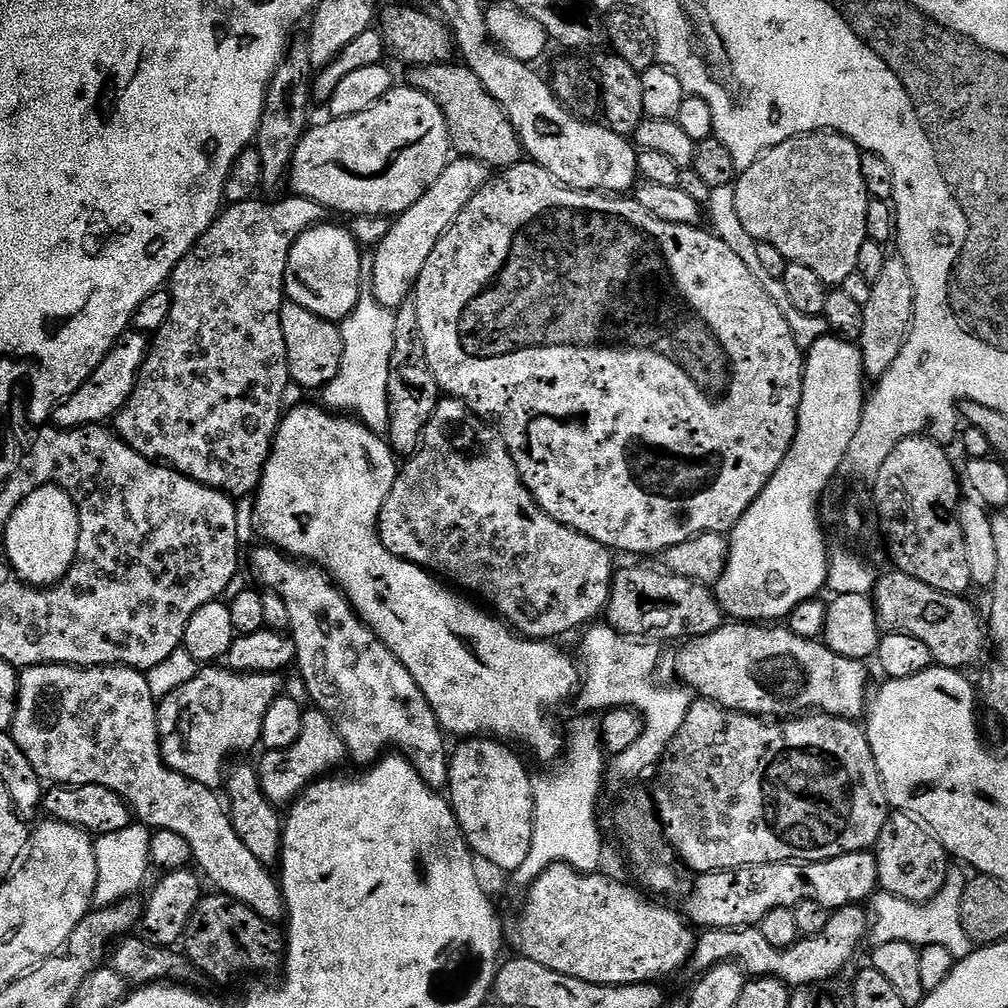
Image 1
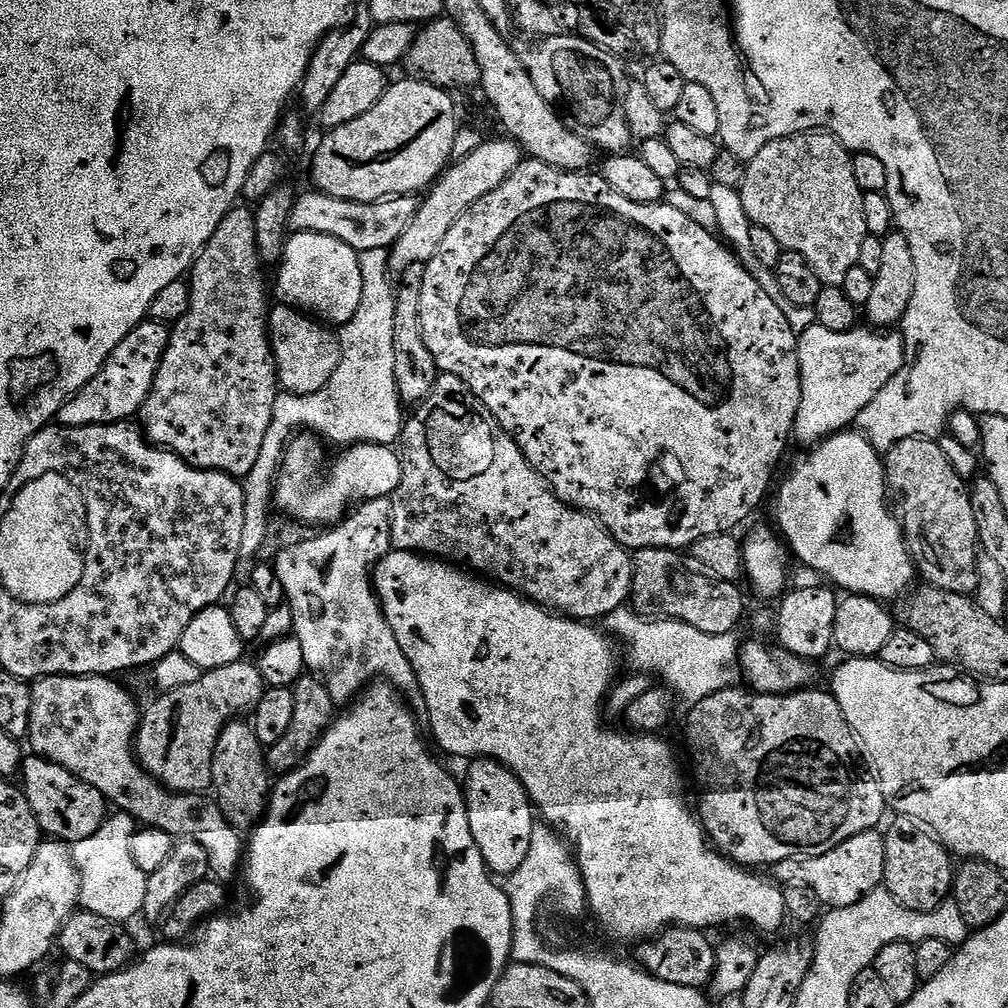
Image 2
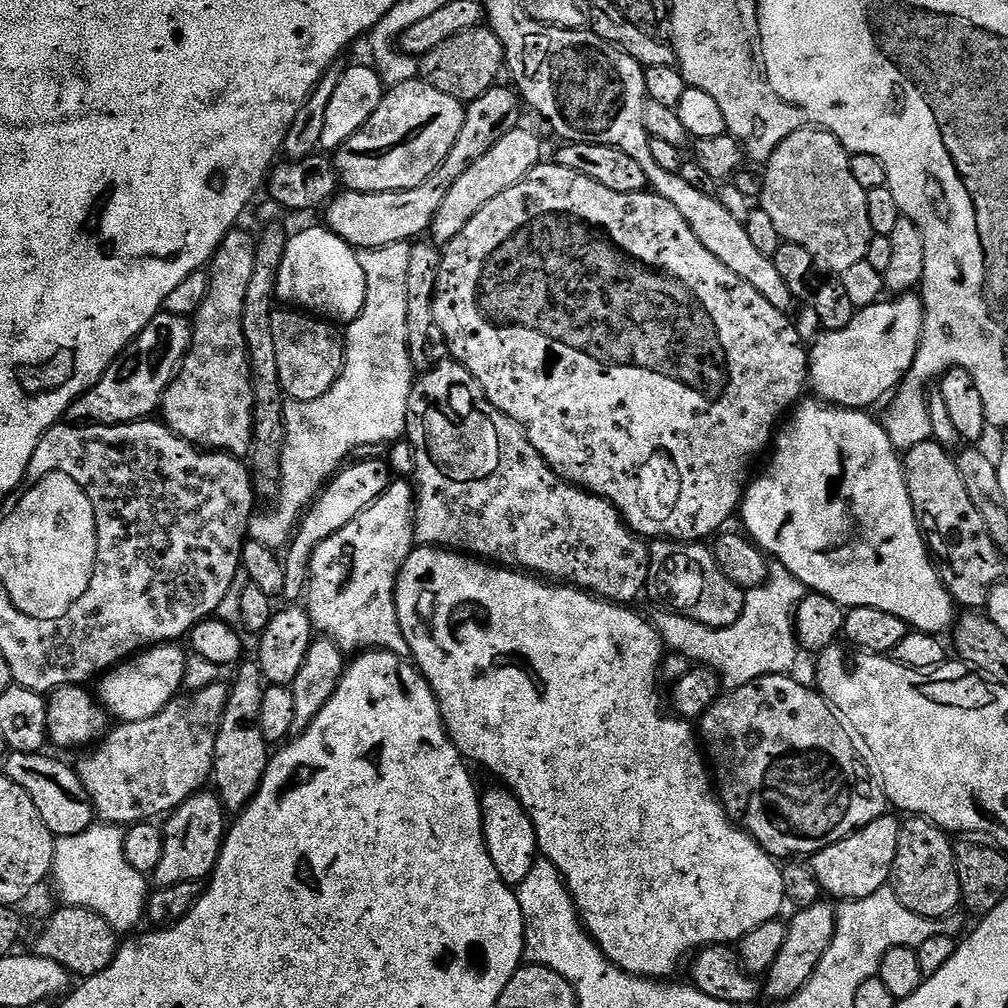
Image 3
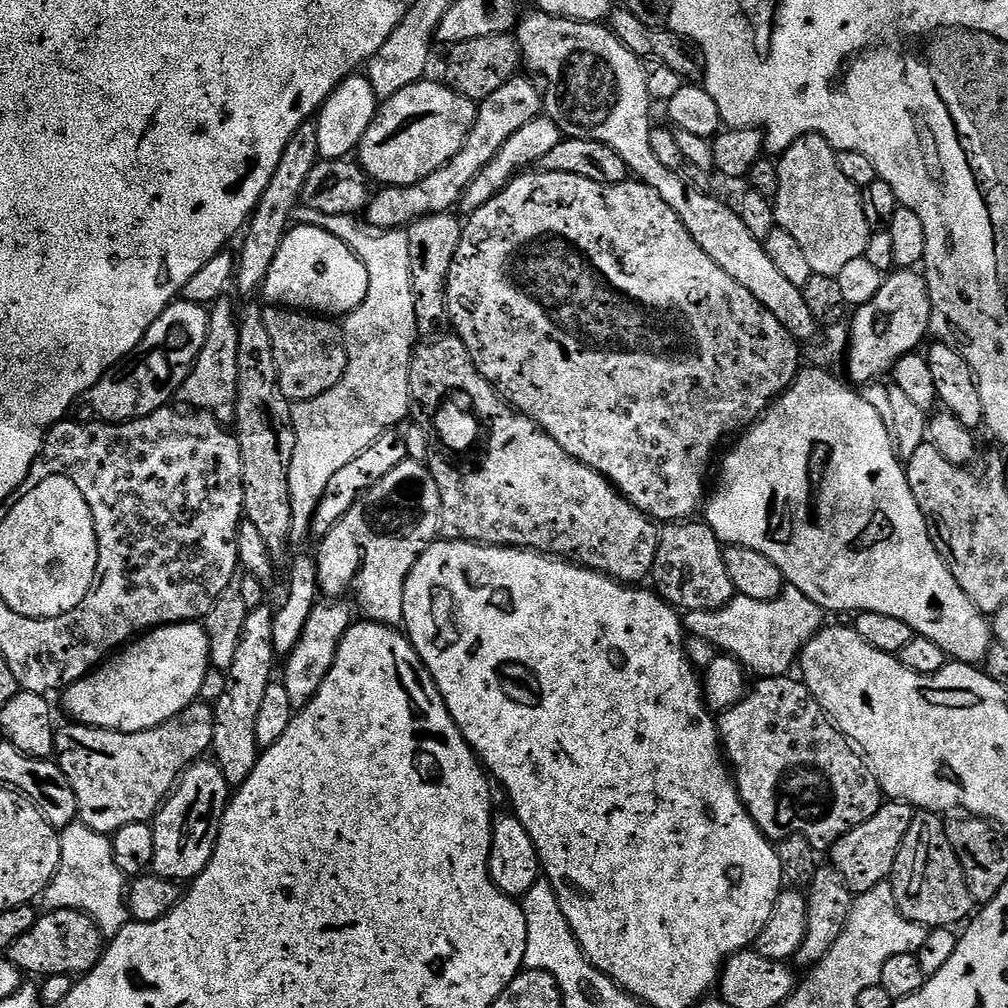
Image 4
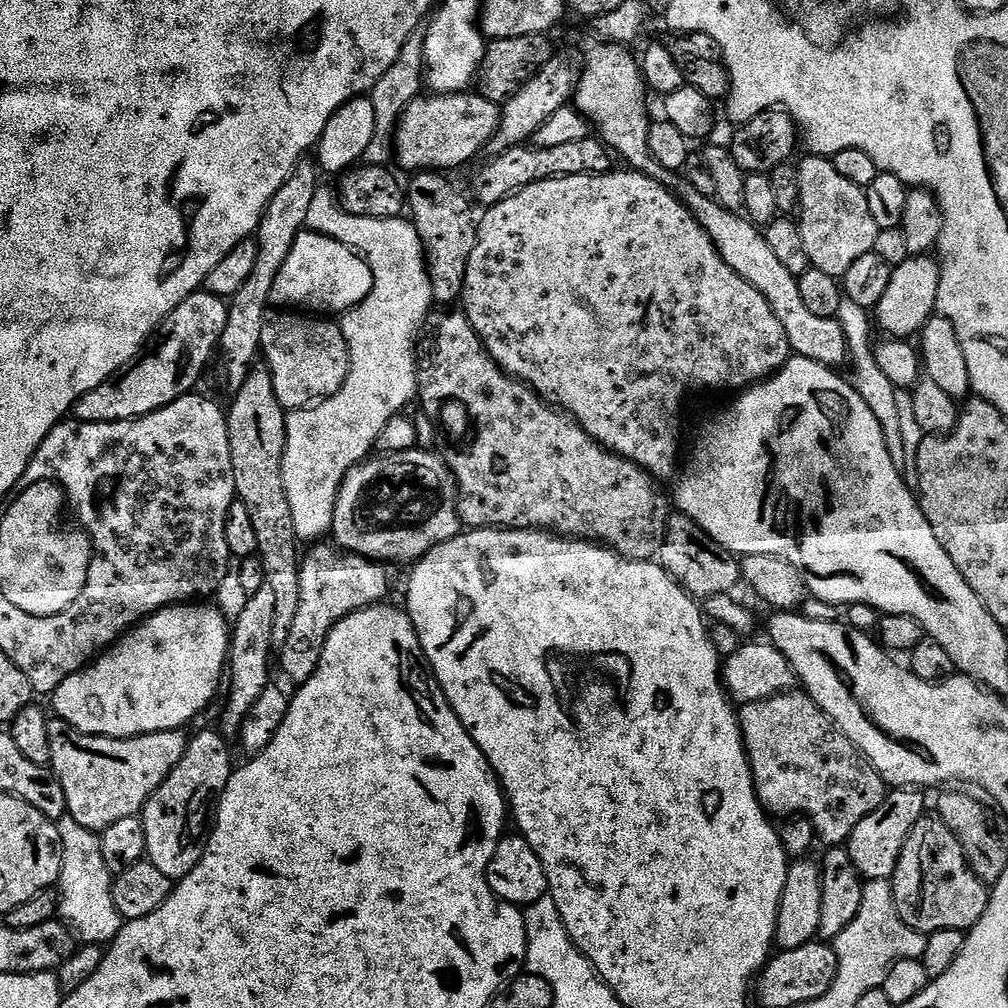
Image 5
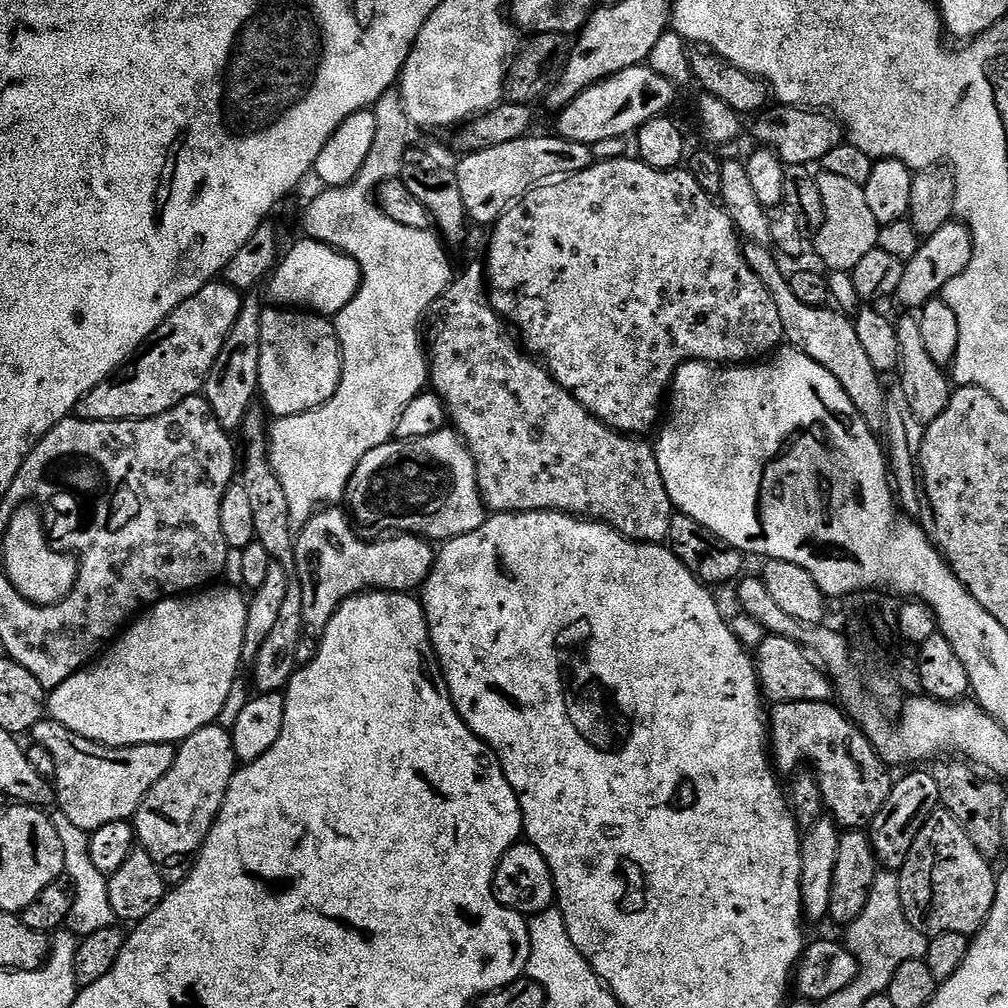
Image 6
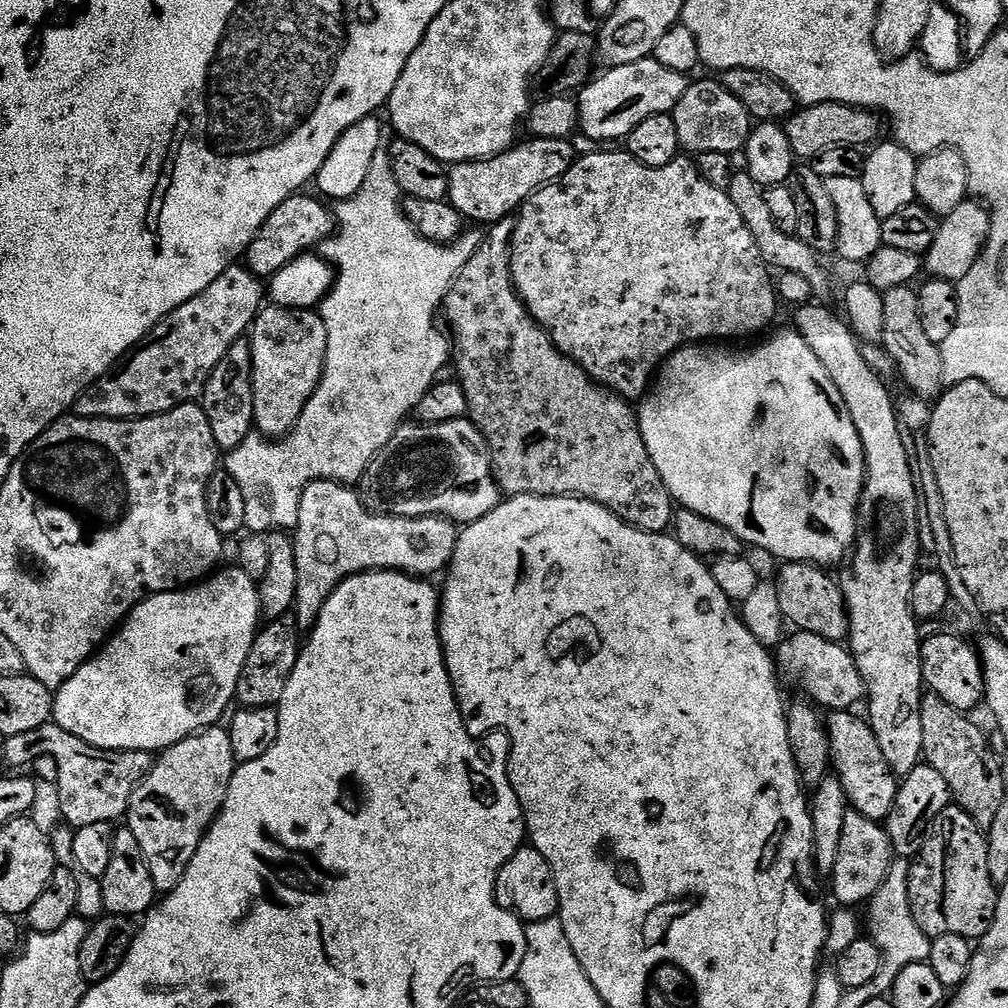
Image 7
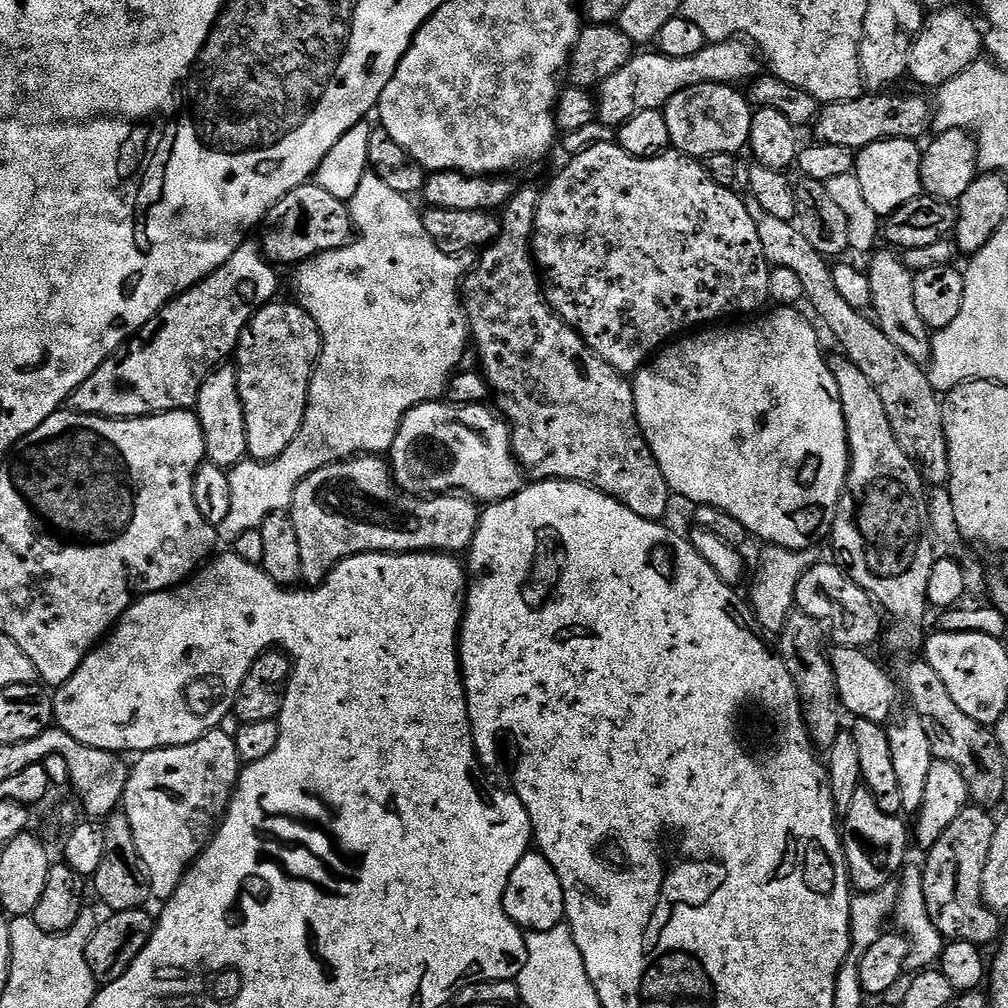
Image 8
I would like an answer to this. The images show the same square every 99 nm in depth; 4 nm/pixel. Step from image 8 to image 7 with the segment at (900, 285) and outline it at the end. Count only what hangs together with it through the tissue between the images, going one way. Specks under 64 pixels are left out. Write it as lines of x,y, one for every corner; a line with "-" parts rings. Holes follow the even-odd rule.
910,286
883,293
883,338
881,345
891,357
895,371
917,399
937,399
944,386
944,367
939,345
930,341
918,315
917,291

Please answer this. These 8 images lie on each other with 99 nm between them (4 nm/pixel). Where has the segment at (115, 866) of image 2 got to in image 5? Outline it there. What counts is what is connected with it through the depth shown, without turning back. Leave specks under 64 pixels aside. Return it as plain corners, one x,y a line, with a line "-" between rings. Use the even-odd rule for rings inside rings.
71,818
59,821
62,838
62,870
58,881
58,916
78,933
81,945
107,946
120,933
125,920
114,906
113,874
102,858
99,835
89,828
78,826

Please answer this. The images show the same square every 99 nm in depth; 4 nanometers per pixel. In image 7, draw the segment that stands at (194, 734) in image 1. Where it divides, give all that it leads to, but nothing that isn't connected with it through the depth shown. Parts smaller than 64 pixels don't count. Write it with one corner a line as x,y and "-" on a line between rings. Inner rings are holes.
55,722
43,724
38,730
30,730
26,734
14,734
7,737
4,743
4,760
12,764
16,756
52,756
54,762
58,762
58,782
55,787
60,791
60,812
65,816
67,823
73,829
82,826
94,826
94,822
106,822
112,824
116,819
123,817
128,810
128,803
134,794
134,790
144,781
148,771
154,763
153,753
150,752
111,752
108,748
96,748
93,744
82,742
74,734
62,730

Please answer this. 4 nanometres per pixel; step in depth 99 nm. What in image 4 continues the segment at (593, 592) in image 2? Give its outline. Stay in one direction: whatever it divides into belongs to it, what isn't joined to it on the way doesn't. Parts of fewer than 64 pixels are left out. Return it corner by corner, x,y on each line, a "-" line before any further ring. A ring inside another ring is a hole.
441,334
427,342
417,343
410,366
410,392
412,404
416,406
420,404
418,422
428,435
426,463
434,474
434,480
438,482
438,490
442,498
440,536
443,539
470,540
478,544
498,544
502,548
530,548
533,552
543,552
550,556
570,560
573,564
582,564
585,568
592,568
603,576
609,576
612,580
618,580
621,584
629,586
639,585
651,577
654,558
658,554
660,545
660,528
657,521
634,507
598,470
586,466
578,458
571,456
566,450
562,450
562,446
558,446
558,442
554,442
554,438
550,438
550,434
541,430
529,416
517,412
511,404
505,402
500,393
493,388
492,383
486,378
482,378
480,371
473,366
470,354
459,336

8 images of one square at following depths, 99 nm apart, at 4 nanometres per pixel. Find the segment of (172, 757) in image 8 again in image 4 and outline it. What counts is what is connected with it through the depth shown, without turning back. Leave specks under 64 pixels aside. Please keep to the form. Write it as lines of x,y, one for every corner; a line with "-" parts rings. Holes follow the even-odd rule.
201,758
190,765
180,777
172,795
160,805
160,811
151,821
154,834
151,871
177,882
191,882
200,876
216,853
220,823
229,799
230,785
215,759

